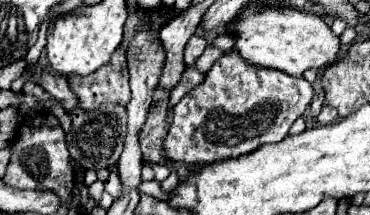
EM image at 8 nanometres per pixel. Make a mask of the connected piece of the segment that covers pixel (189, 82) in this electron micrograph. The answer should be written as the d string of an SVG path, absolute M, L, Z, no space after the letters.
M186 68L186 70L184 70L180 82L176 84L176 88L172 90L172 96L170 96L170 116L168 116L168 126L170 126L170 122L172 122L172 106L174 106L174 104L176 104L176 102L178 102L192 86L198 86L200 82L204 82L204 78L206 78L206 74L198 72L196 68Z

